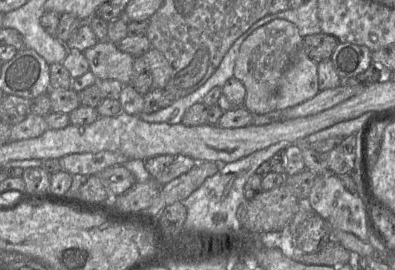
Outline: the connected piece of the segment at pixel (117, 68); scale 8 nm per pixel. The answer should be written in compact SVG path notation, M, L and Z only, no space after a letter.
M98 41L83 52L97 81L117 80L122 85L131 84L134 76L134 57L122 52L117 44L110 41Z

